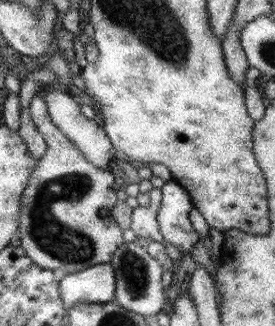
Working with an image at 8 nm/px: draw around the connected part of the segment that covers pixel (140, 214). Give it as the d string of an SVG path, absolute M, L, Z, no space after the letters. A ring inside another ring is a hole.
M152 187L149 191L149 204L147 207L132 208L130 229L135 238L145 238L147 241L163 243L163 236L159 234L157 226L157 211L160 207L160 188Z

